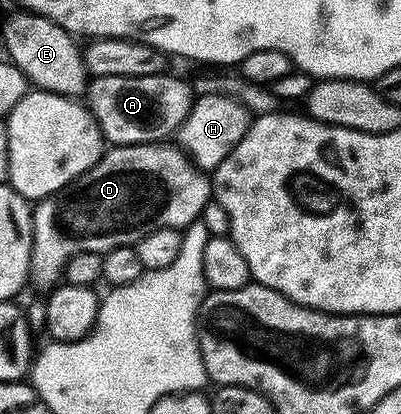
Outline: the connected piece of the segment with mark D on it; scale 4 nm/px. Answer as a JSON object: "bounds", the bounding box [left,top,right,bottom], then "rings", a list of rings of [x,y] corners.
{"bounds":[32,143,211,273],"rings":[[[154,143],[152,145],[118,145],[102,152],[101,158],[81,177],[77,178],[73,184],[68,185],[59,193],[54,193],[52,197],[44,198],[36,202],[33,209],[33,263],[32,268],[41,273],[53,273],[64,270],[65,264],[77,253],[99,253],[104,255],[109,249],[123,247],[124,245],[136,246],[143,235],[147,235],[156,229],[171,227],[172,229],[184,230],[186,225],[192,225],[200,218],[205,209],[205,204],[211,199],[211,181],[202,170],[198,169],[189,159],[169,143]]]}

